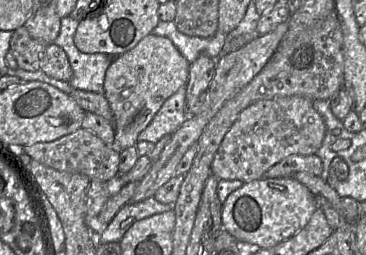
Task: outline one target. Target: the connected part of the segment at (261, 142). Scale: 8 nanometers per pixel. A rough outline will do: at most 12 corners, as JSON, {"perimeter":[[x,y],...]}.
{"perimeter":[[261,99],[225,134],[218,180],[261,179],[316,154],[325,122],[311,99]]}

